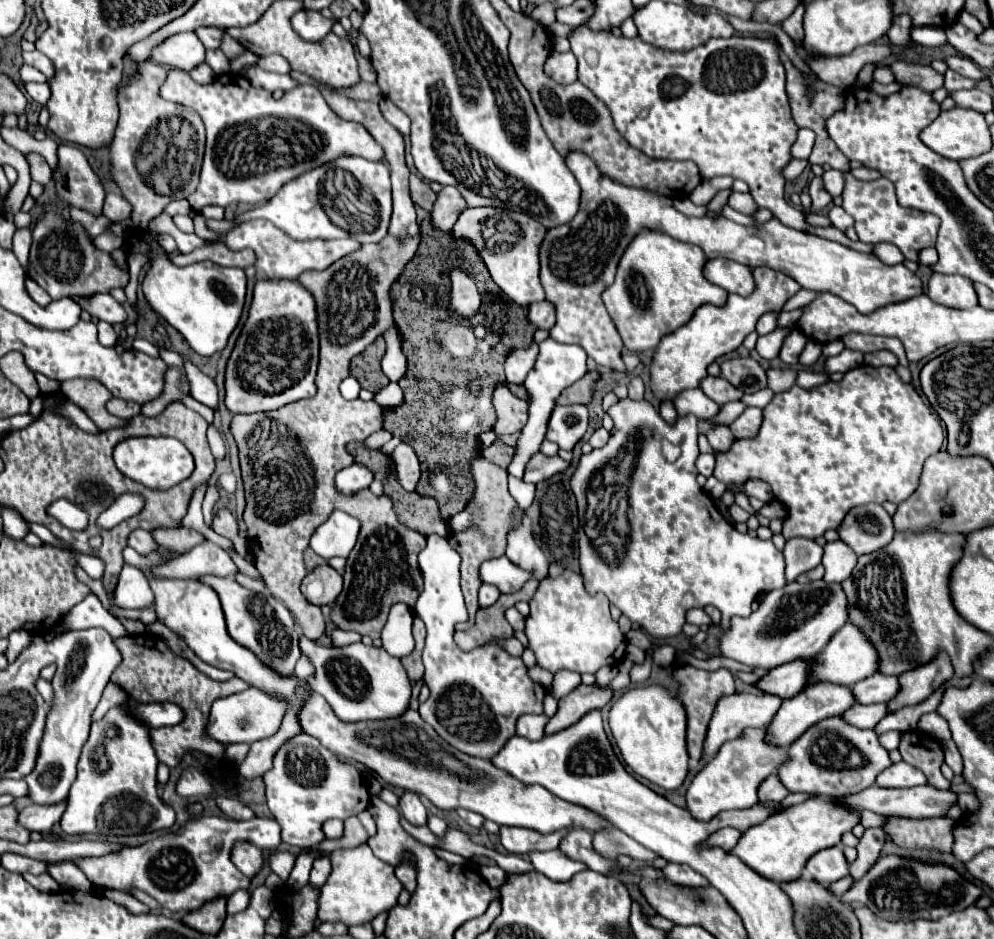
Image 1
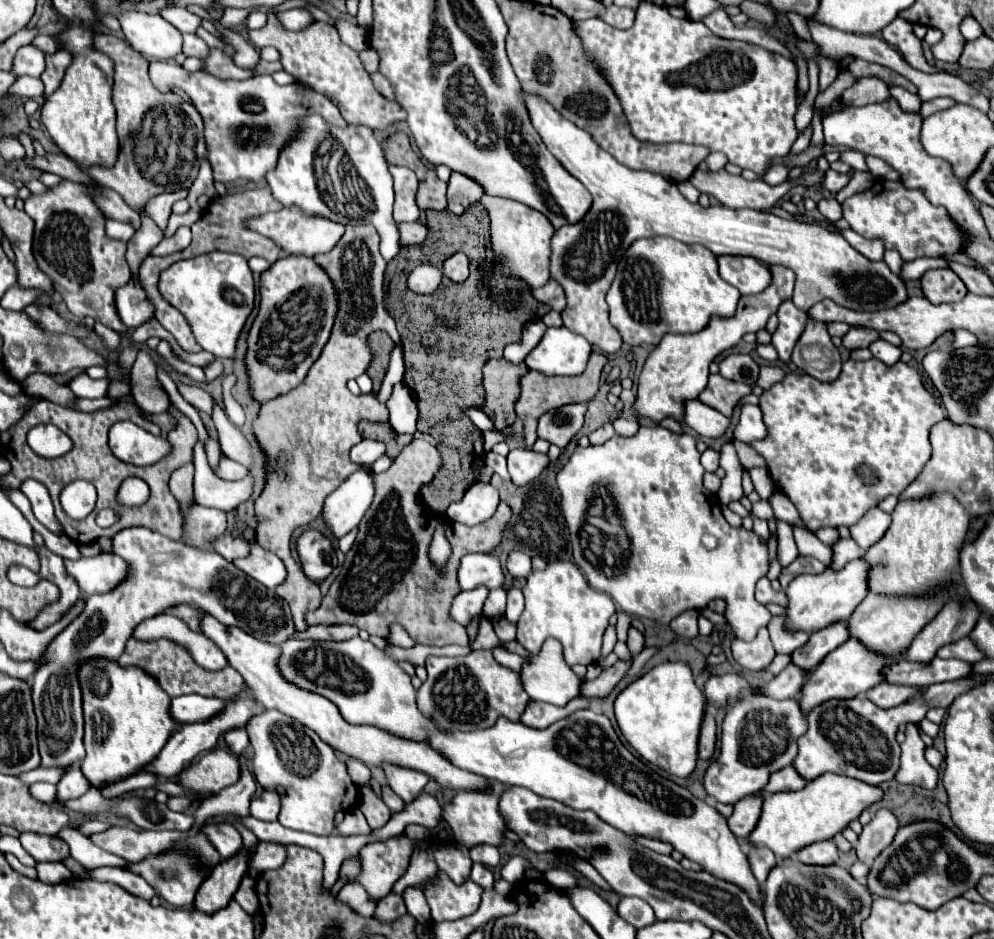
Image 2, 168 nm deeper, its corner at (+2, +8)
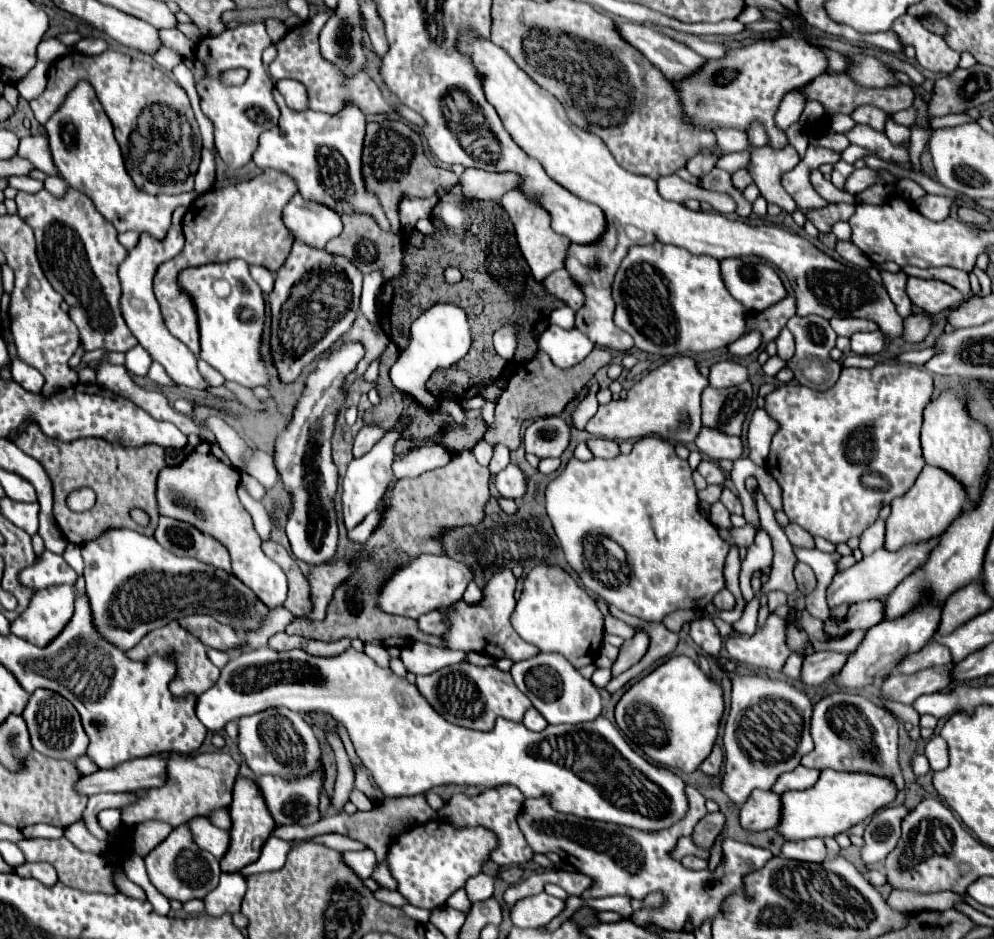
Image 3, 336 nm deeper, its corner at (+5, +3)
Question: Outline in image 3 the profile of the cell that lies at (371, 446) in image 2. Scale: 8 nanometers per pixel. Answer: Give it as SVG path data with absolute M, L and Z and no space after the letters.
M364 426L354 440L354 456L360 458L368 450L372 450L380 442L382 436L384 432L380 432L380 426Z

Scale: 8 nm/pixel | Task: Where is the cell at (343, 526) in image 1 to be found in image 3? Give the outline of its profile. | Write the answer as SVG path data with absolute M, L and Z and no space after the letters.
M398 424L394 430L384 434L384 438L378 442L378 446L374 446L368 454L364 454L362 458L354 458L348 464L348 472L346 472L346 478L342 482L342 514L344 514L346 530L352 530L354 526L358 526L364 520L364 516L368 512L376 510L384 490L394 480L394 474L390 468L394 462L394 450L392 448L394 448L396 440L400 438L400 432L402 432L402 426Z

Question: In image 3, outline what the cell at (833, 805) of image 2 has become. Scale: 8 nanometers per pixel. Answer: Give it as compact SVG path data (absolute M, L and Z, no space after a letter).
M822 770L818 782L812 788L782 794L782 810L776 832L788 842L816 836L834 838L840 832L848 832L854 824L866 820L876 810L888 806L894 798L896 788L884 778L876 778L872 774L844 774L836 770Z

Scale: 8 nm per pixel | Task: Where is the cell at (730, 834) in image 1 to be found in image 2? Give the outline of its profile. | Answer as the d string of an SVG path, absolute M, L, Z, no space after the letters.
M747 795L741 801L735 803L733 815L729 819L729 829L737 837L747 837L751 829L755 829L755 823L759 821L759 813L763 807L761 795Z

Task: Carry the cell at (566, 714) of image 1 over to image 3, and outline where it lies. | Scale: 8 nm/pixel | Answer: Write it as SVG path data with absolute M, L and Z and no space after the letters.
M636 632L634 638L626 640L620 646L620 654L612 666L612 678L626 672L636 662L640 662L640 658L646 654L646 648L648 648L648 636L644 632Z

